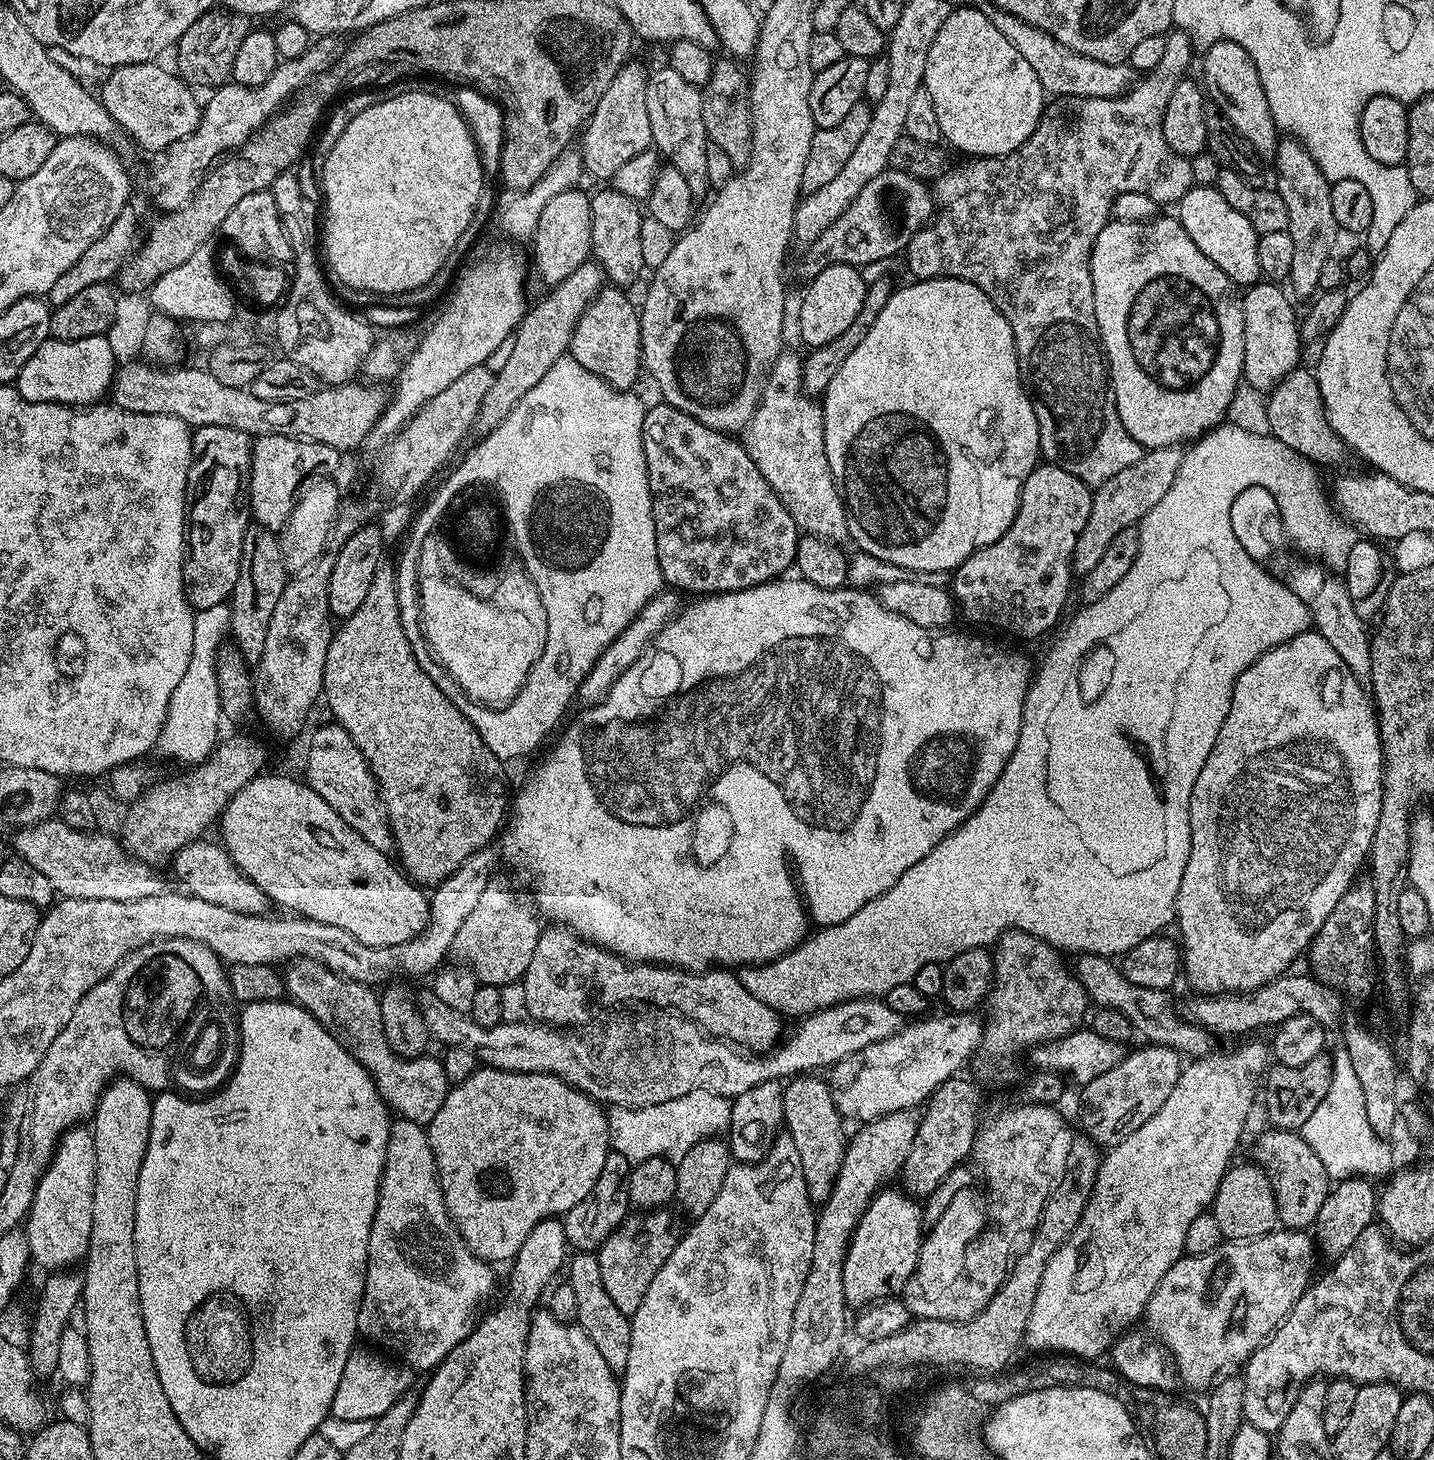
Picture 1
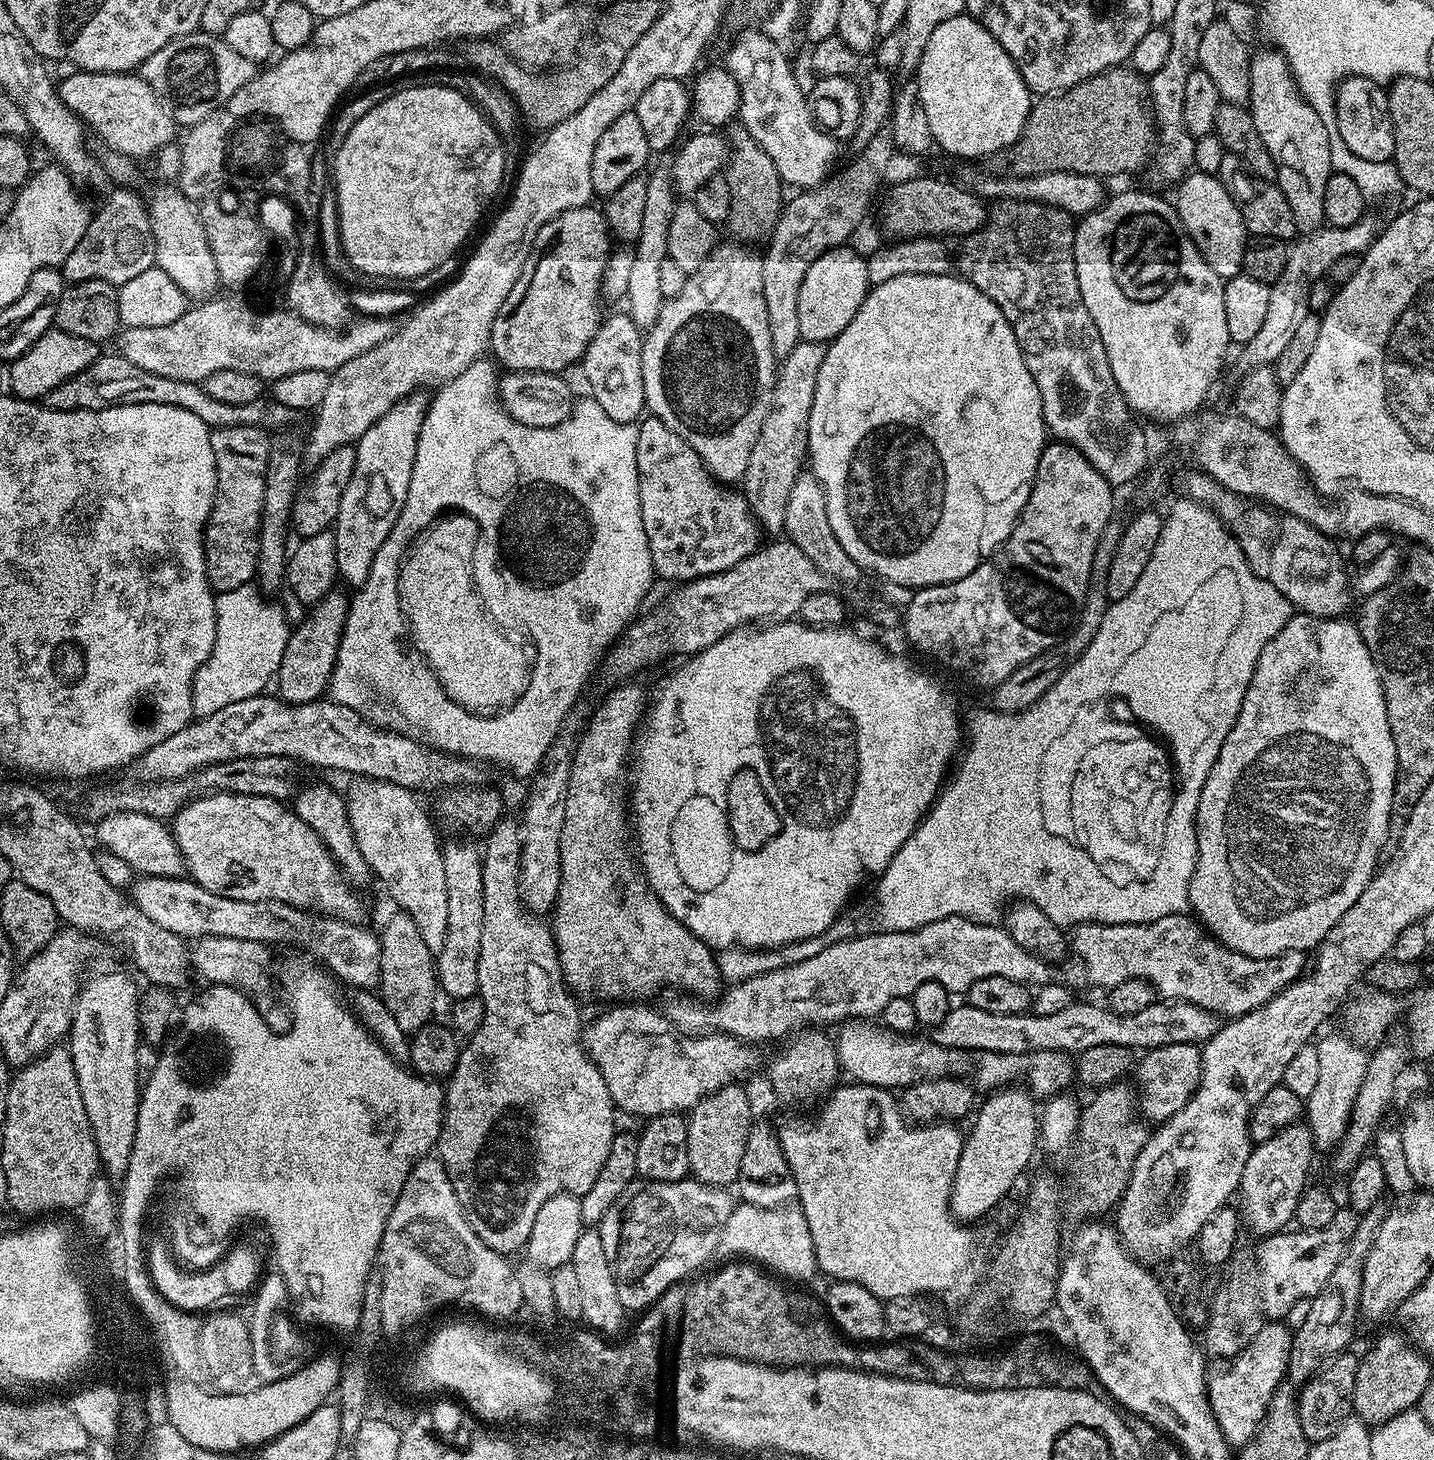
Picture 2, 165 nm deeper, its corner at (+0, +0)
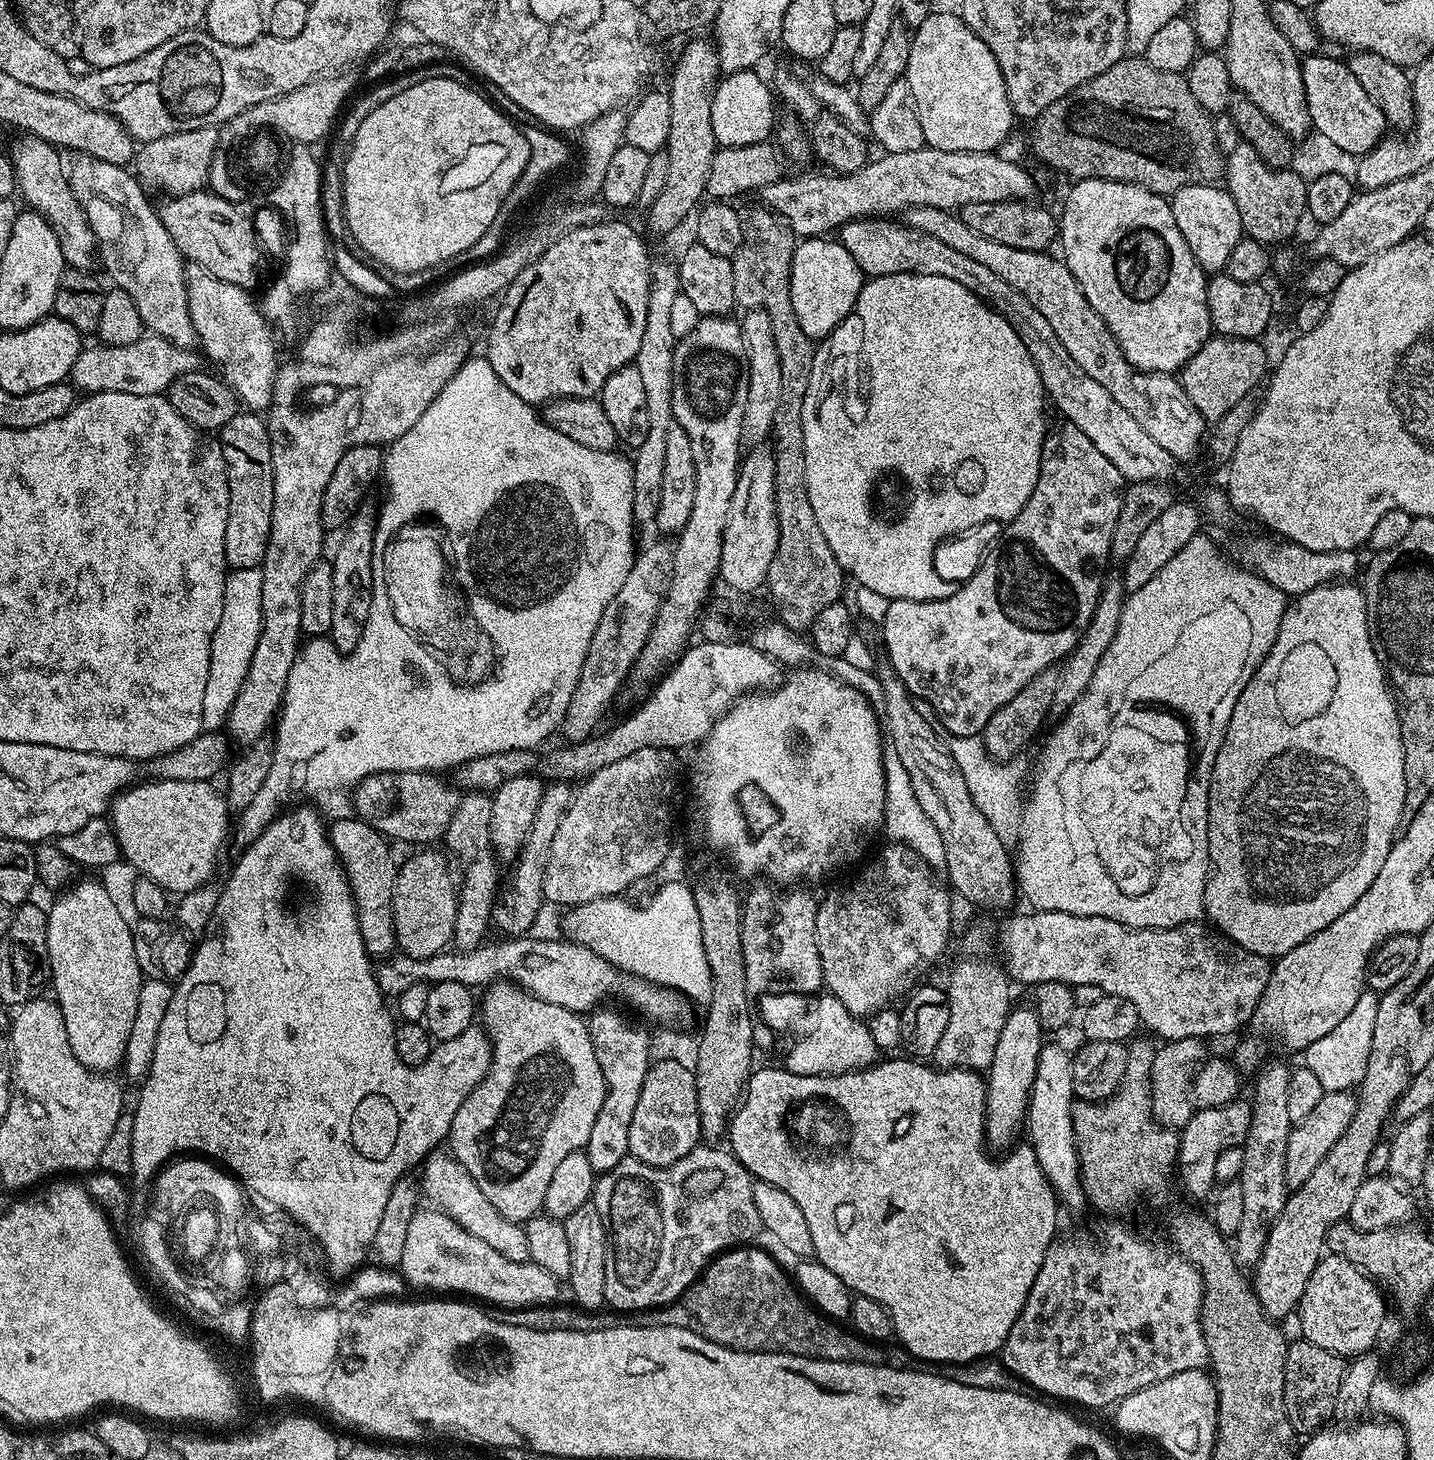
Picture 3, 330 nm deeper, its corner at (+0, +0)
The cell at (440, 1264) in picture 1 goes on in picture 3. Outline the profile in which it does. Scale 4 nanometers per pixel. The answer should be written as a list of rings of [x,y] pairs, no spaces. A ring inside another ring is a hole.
[[[432,1206],[425,1212],[417,1210],[411,1218],[398,1272],[413,1289],[433,1288],[436,1294],[463,1294],[477,1301],[500,1304],[496,1306],[504,1310],[551,1304],[560,1292],[557,1277],[542,1270],[542,1266],[528,1260],[514,1262],[506,1258],[494,1250],[494,1246],[486,1246],[482,1238],[474,1238],[474,1234],[467,1232],[454,1218]]]

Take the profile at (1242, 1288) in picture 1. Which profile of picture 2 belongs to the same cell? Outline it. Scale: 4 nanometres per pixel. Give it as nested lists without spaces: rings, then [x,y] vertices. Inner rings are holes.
[[[1351,1206],[1337,1207],[1330,1226],[1324,1230],[1285,1230],[1259,1241],[1260,1249],[1254,1255],[1262,1277],[1262,1307],[1265,1317],[1284,1318],[1296,1303],[1307,1302],[1326,1286],[1334,1266],[1342,1262],[1354,1234],[1358,1230],[1360,1216]]]

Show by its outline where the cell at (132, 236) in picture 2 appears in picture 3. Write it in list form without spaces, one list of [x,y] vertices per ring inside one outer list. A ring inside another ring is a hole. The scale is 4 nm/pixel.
[[[199,128],[170,134],[166,138],[154,138],[139,145],[134,157],[134,172],[145,189],[157,188],[168,192],[169,197],[187,192],[201,191],[212,174],[212,159],[220,147],[220,134],[216,128]]]

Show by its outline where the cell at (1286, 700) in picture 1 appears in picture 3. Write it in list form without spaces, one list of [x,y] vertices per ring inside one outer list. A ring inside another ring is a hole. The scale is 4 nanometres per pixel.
[[[1329,582],[1295,597],[1285,607],[1274,646],[1270,646],[1264,661],[1250,682],[1246,682],[1242,694],[1238,694],[1238,702],[1234,702],[1234,714],[1230,714],[1224,741],[1218,750],[1218,758],[1214,758],[1214,770],[1207,777],[1206,784],[1208,881],[1204,891],[1204,911],[1207,919],[1238,946],[1259,956],[1284,956],[1294,950],[1294,946],[1302,946],[1306,938],[1318,934],[1318,930],[1326,930],[1334,918],[1346,914],[1346,910],[1350,910],[1350,906],[1354,906],[1354,902],[1358,902],[1358,898],[1370,890],[1370,882],[1378,878],[1378,870],[1382,870],[1382,862],[1386,862],[1386,854],[1390,854],[1394,837],[1401,831],[1398,818],[1406,802],[1406,778],[1400,713],[1372,645],[1363,587],[1356,585],[1355,588],[1352,582]]]

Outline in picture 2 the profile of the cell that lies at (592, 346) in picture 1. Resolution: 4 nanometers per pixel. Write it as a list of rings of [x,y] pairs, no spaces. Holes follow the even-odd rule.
[[[605,315],[601,321],[600,329],[597,330],[584,355],[582,369],[584,368],[584,376],[588,379],[588,388],[592,391],[589,392],[591,399],[596,400],[598,406],[602,406],[602,410],[606,410],[606,414],[610,414],[610,418],[614,418],[614,422],[630,424],[639,421],[642,413],[645,411],[644,387],[642,386],[643,345],[644,336],[642,335],[642,330],[628,315]]]

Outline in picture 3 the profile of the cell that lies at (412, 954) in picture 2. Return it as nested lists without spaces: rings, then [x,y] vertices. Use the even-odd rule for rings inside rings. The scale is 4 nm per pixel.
[[[428,846],[413,851],[416,853],[397,867],[394,882],[392,921],[396,946],[403,955],[419,960],[430,959],[445,947],[444,940],[452,940],[460,901],[457,881],[452,881],[452,868],[447,860],[449,857],[443,851],[435,852],[434,849]]]

